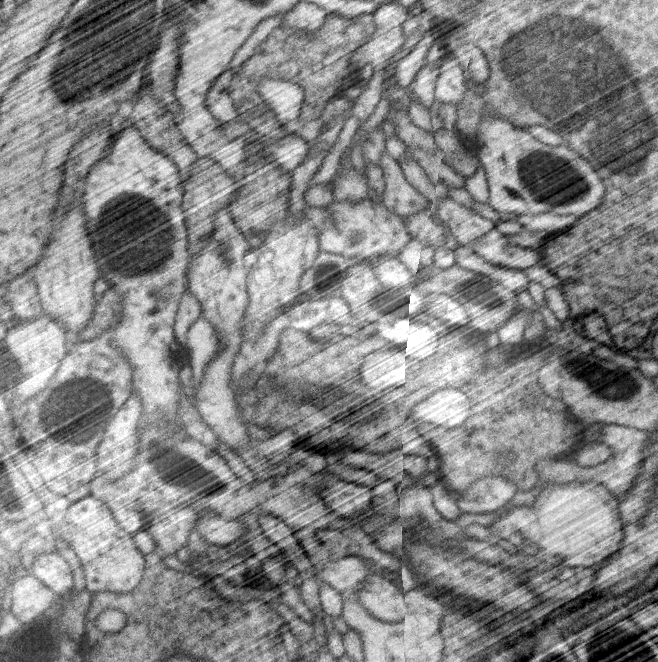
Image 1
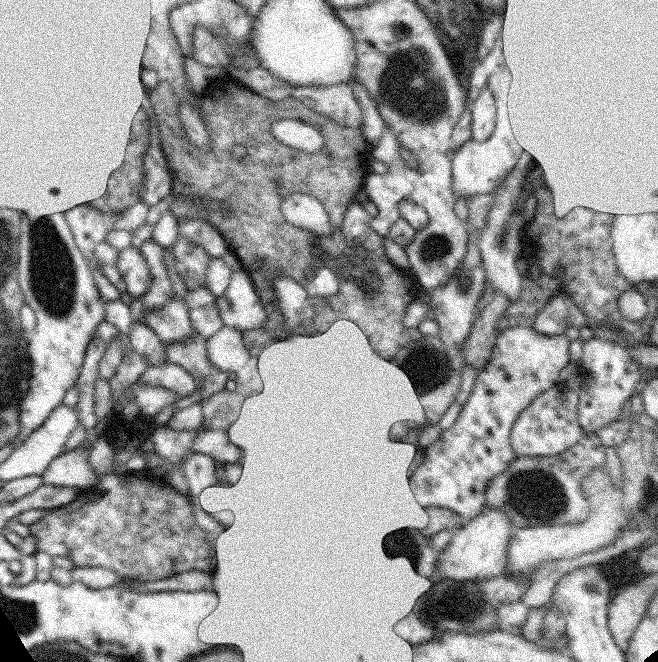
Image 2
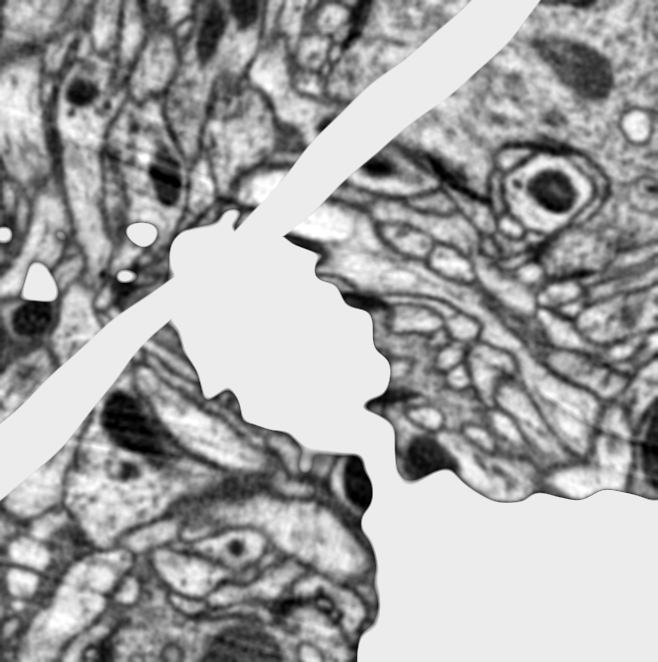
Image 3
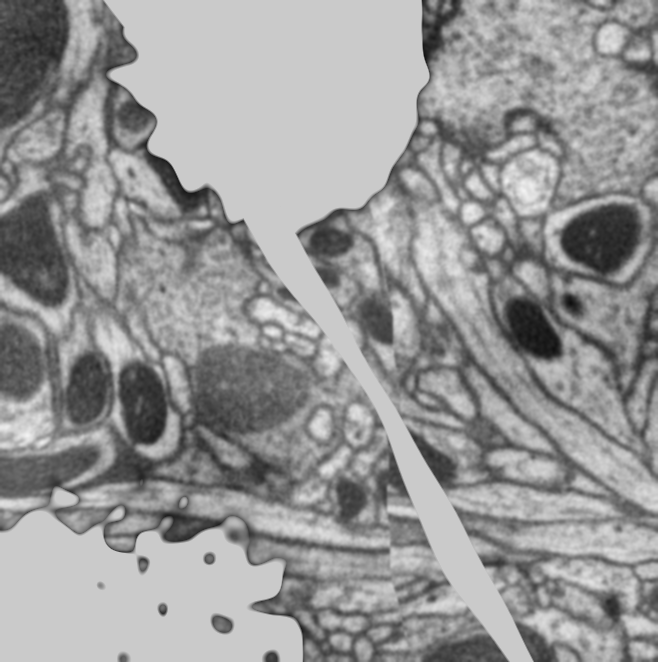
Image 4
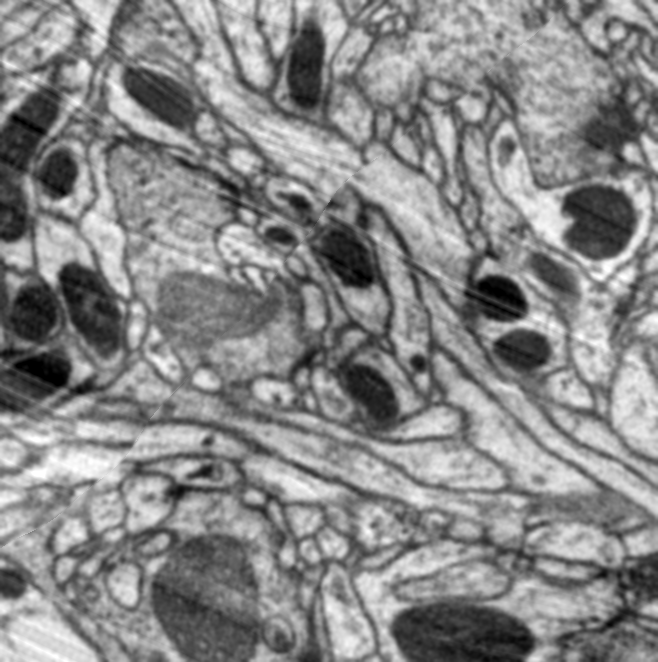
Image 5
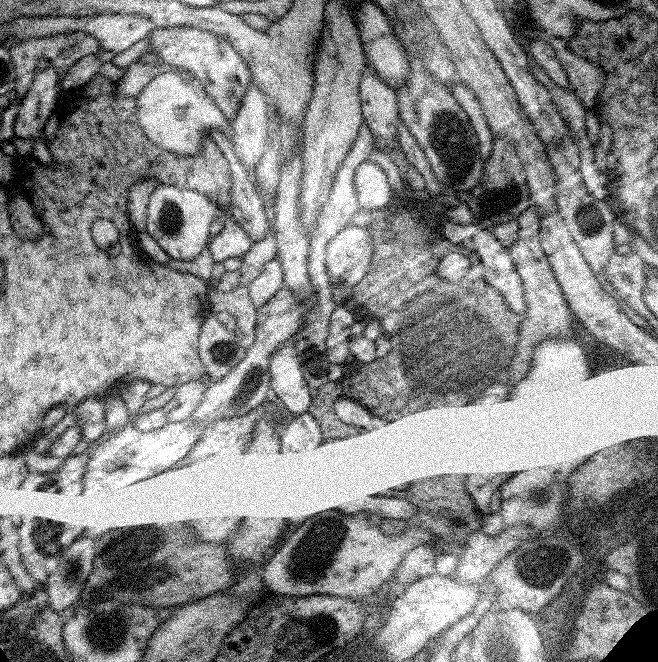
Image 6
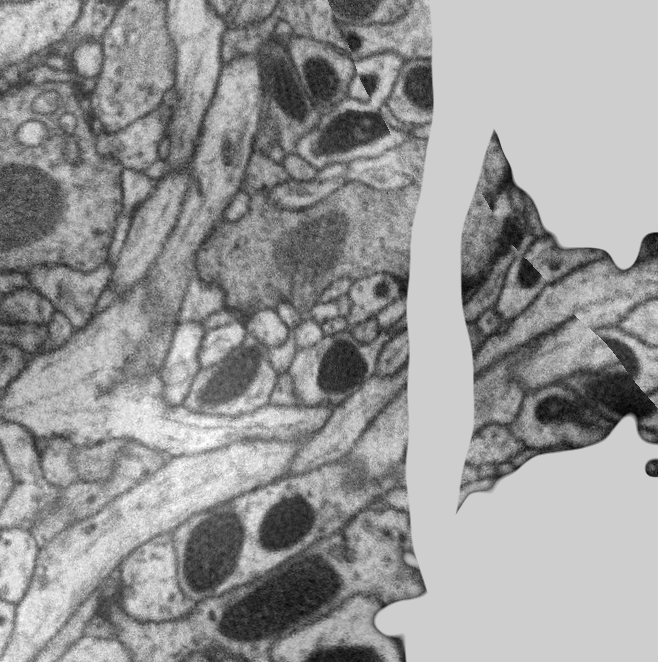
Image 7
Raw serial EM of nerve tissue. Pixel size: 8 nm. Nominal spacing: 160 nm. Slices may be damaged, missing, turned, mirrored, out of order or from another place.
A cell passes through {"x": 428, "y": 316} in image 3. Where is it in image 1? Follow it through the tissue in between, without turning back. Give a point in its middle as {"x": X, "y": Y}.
{"x": 441, "y": 306}

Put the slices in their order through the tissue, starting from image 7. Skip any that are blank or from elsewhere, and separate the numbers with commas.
7, 5, 4, 6, 3, 1, 2

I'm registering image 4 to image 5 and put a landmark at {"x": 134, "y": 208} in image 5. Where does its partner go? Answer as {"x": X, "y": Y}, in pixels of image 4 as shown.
{"x": 155, "y": 272}

